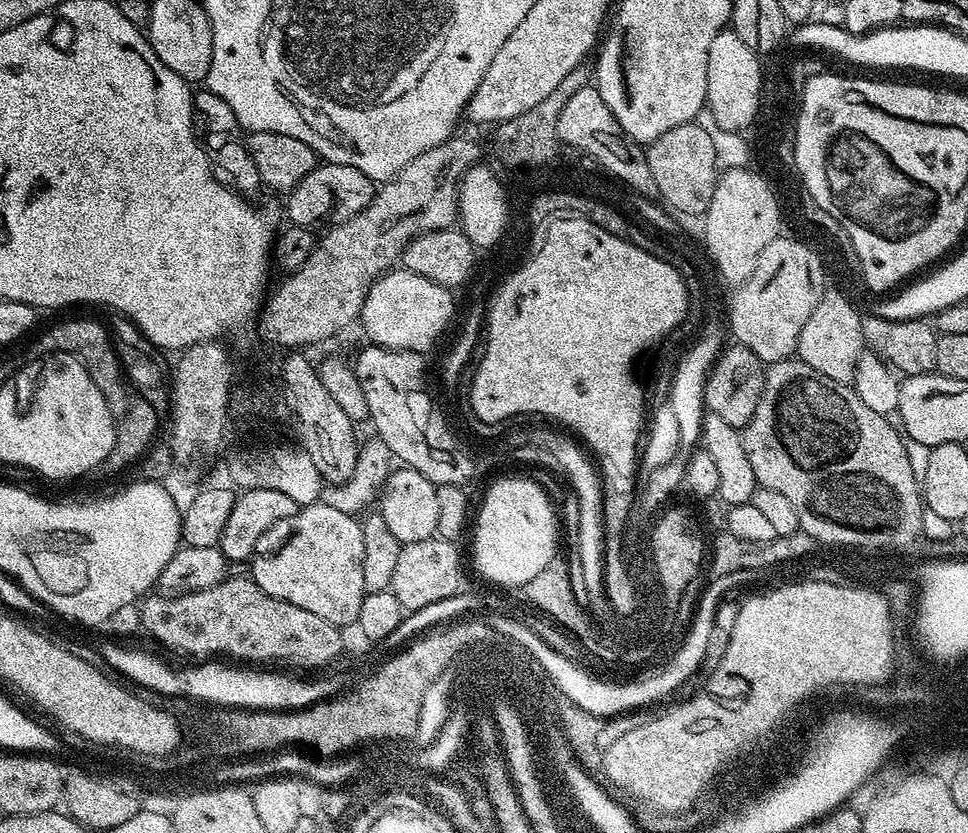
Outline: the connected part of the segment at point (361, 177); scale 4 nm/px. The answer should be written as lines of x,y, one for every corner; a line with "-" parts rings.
320,162
314,170
310,170
310,174
306,174
306,178
302,178
302,182
298,182
298,186
287,193
287,219
293,224
311,229
317,227
319,220
325,220
328,226
341,224
354,218
354,214
366,210
366,206
370,206
376,197
376,190
377,185
366,174
362,174
362,170
354,166

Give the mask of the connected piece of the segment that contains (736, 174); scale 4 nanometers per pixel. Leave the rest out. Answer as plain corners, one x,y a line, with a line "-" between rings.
730,168
721,171
716,178
714,198
705,210
704,244
712,255
711,262
725,285
739,286
754,274
758,254
770,246
782,232
779,203
773,185
759,172
748,168

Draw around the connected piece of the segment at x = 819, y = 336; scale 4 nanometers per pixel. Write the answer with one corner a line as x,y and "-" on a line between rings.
842,295
822,297
818,306
814,306
814,314
810,314
806,326
802,326
802,334
796,343
795,355
800,361
818,370
818,374
826,374
826,378
834,378
834,382
851,384
858,358
866,351
864,324
856,309
857,305

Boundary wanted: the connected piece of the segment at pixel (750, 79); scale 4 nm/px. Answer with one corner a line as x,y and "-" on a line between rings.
731,30
719,32
710,42
708,61
706,62
706,101
707,111
712,113
714,122
722,126
722,130
739,132
741,125
746,125
753,118
756,106
756,62
758,53
750,50
742,38

